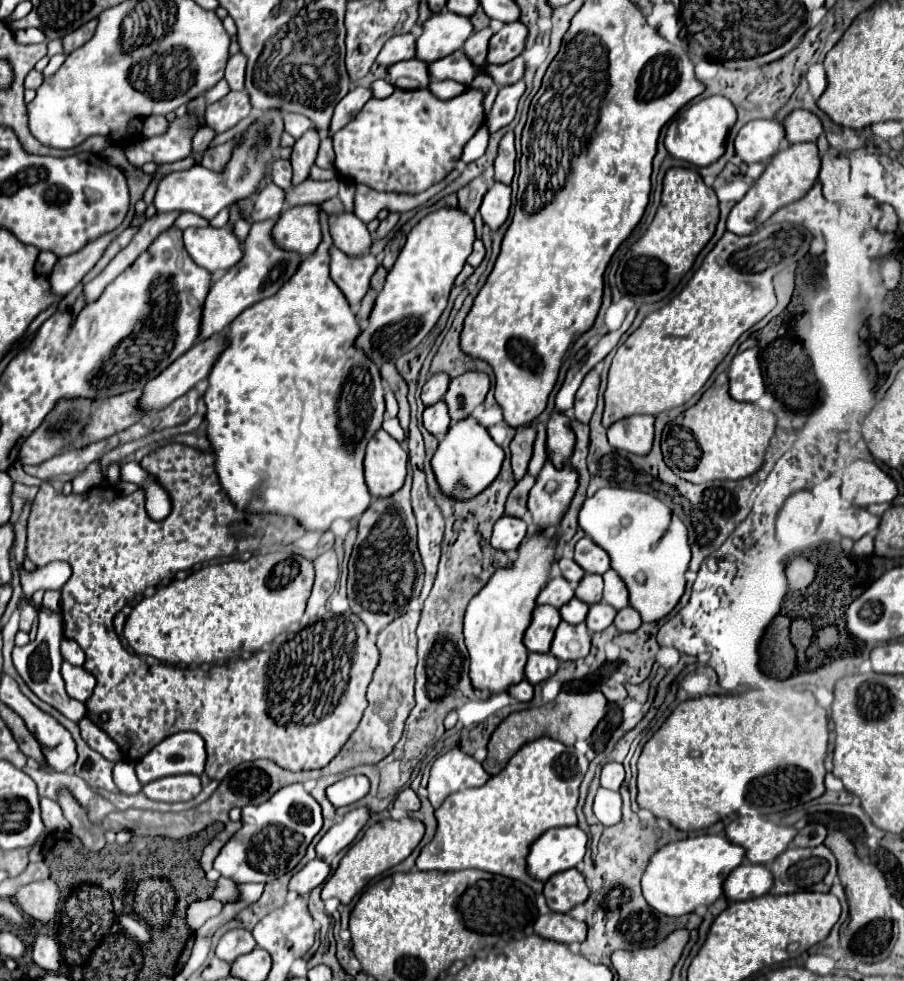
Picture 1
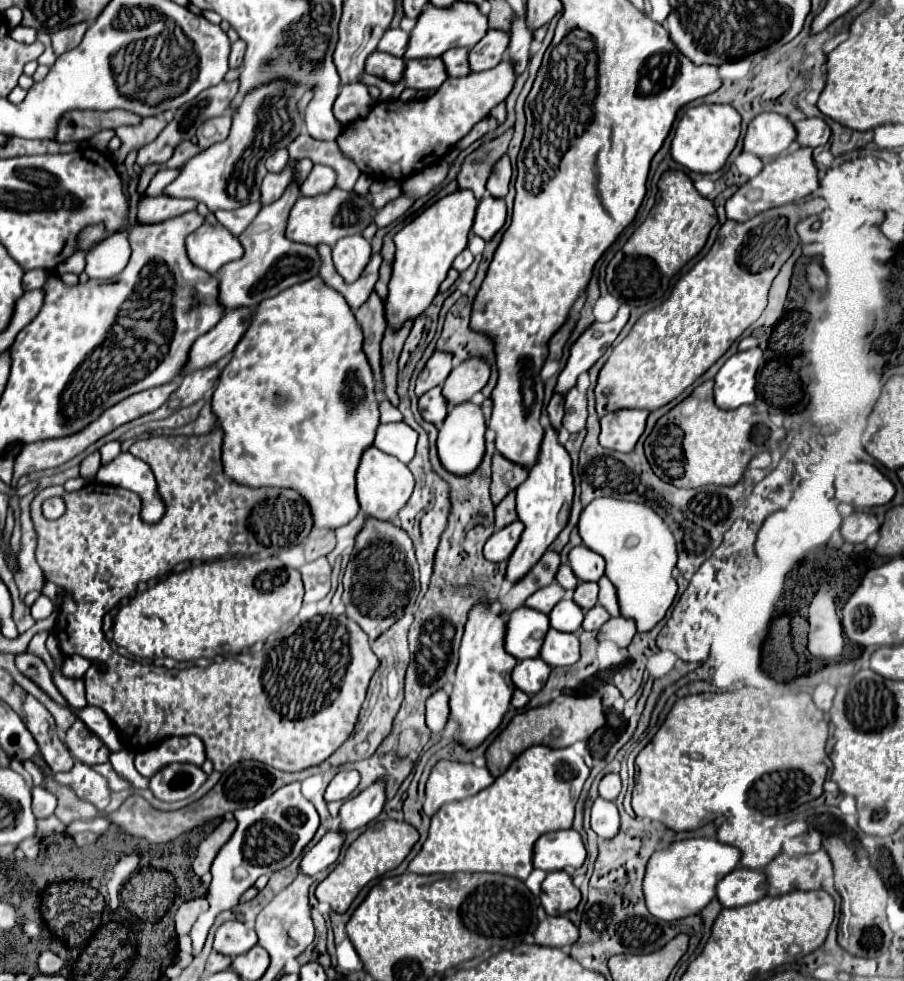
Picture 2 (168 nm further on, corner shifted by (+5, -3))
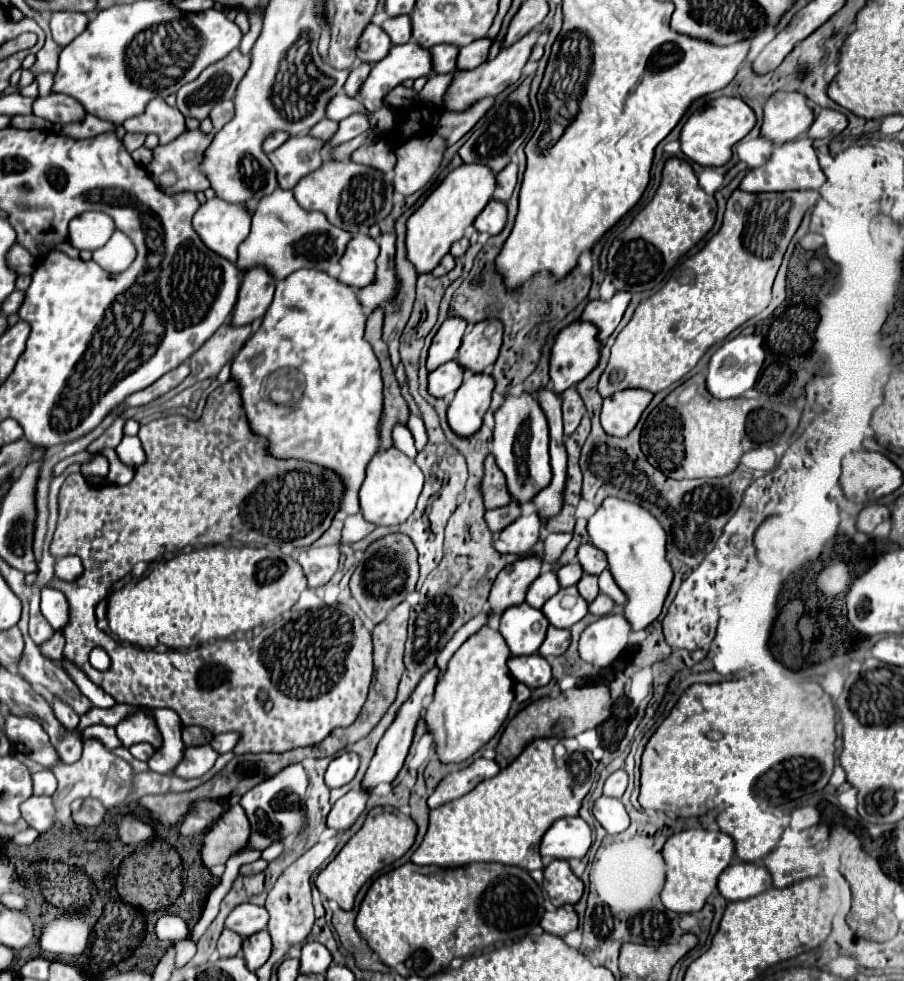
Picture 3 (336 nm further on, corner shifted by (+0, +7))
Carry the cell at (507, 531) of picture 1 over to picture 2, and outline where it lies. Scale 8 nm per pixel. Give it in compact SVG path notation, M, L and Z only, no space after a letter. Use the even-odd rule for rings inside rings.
M514 521L510 525L506 525L504 529L498 529L490 535L490 539L484 545L484 557L488 561L506 561L510 557L510 553L514 551L520 535L524 531L522 521Z

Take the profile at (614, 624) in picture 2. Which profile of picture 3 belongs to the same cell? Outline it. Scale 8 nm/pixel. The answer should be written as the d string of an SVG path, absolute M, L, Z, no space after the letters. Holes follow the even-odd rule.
M611 613L587 625L579 637L579 657L595 667L609 667L627 647L631 627L623 615Z

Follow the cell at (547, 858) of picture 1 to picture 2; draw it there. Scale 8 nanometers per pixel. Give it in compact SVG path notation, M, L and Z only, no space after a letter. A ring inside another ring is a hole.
M574 829L544 833L534 845L534 867L546 873L566 867L578 869L586 859L586 849L580 833Z

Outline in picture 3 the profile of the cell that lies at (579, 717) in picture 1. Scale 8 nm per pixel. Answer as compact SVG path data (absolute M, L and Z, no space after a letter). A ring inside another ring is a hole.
M589 685L589 687L573 687L559 697L541 697L527 705L523 711L519 711L505 727L499 743L497 743L497 757L495 763L505 769L523 749L529 745L533 739L539 737L555 737L555 739L565 739L565 737L575 737L587 729L593 729L601 725L603 721L609 719L613 709L613 701L609 695L607 685Z

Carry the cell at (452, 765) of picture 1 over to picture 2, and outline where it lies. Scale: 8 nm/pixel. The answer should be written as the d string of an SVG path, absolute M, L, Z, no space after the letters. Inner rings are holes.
M438 761L430 777L426 781L426 801L424 801L424 813L434 815L444 803L460 801L470 795L476 795L486 785L492 785L494 777L484 767L476 767L472 763L460 763L460 761Z

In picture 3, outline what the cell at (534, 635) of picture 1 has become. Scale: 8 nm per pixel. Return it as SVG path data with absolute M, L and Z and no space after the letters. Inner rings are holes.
M527 603L515 605L501 615L499 633L503 635L513 657L533 655L543 643L549 623L541 611L529 607Z

